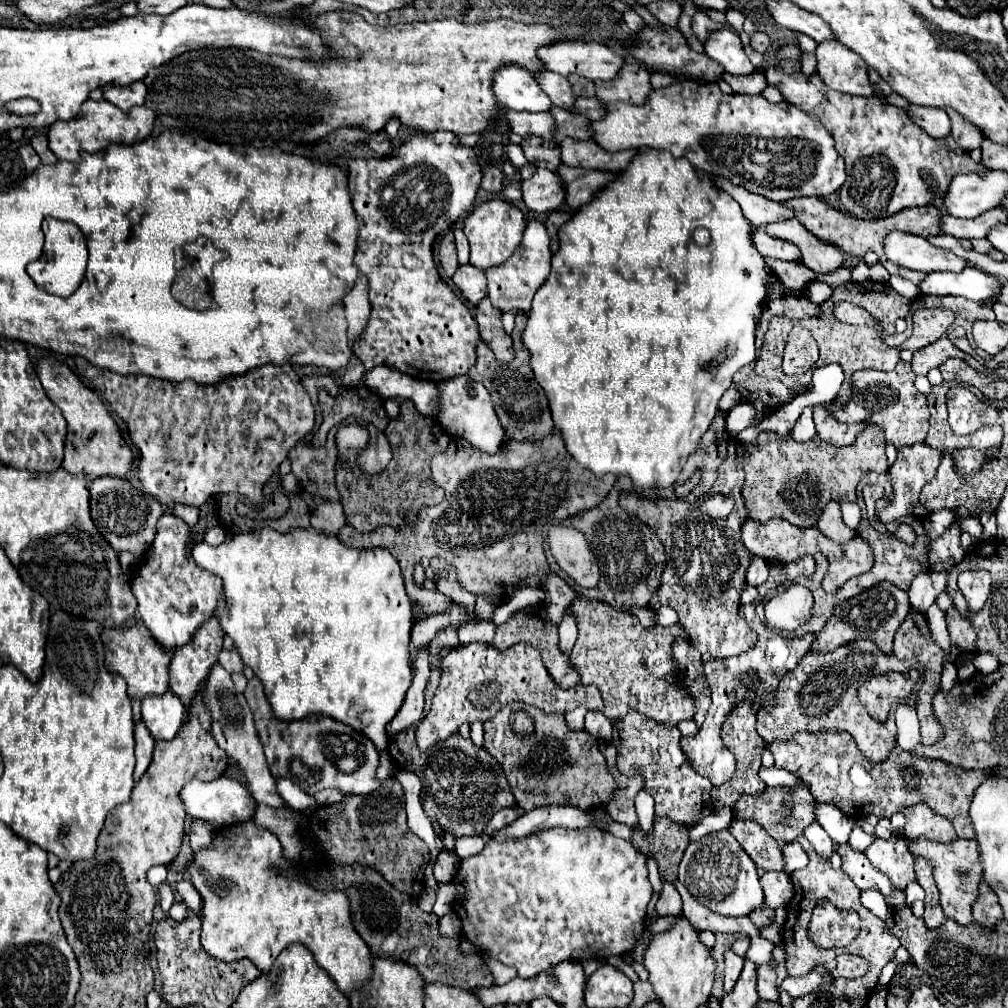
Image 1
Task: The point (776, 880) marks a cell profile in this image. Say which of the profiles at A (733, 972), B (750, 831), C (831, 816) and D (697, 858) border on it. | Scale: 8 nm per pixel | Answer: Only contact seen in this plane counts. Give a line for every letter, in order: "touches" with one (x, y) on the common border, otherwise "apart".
A: apart
B: touches (775, 870)
C: apart
D: touches (762, 890)

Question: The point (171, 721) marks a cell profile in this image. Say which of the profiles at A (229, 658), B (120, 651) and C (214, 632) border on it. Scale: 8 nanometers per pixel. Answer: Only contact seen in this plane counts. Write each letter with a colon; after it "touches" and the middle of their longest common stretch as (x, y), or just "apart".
A: apart
B: touches (154, 693)
C: touches (179, 698)

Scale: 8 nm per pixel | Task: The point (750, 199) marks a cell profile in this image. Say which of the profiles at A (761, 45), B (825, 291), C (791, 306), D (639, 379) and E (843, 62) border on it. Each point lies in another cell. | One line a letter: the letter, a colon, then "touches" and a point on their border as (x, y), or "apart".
A: apart
B: apart
C: apart
D: touches (735, 201)
E: apart

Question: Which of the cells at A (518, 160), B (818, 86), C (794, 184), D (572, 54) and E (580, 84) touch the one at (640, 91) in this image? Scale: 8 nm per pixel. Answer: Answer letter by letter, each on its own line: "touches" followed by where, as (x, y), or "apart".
A: apart
B: apart
C: touches (631, 103)
D: touches (611, 78)
E: touches (594, 88)

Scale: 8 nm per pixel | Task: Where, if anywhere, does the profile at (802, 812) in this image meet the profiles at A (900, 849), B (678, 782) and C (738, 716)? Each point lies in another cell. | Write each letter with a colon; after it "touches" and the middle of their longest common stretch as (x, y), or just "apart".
A: apart
B: apart
C: touches (752, 794)

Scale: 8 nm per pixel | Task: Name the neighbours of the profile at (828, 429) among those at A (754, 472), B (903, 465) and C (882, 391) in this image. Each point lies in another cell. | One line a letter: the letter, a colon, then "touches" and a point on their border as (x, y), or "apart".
A: touches (837, 445)
B: apart
C: touches (842, 421)

